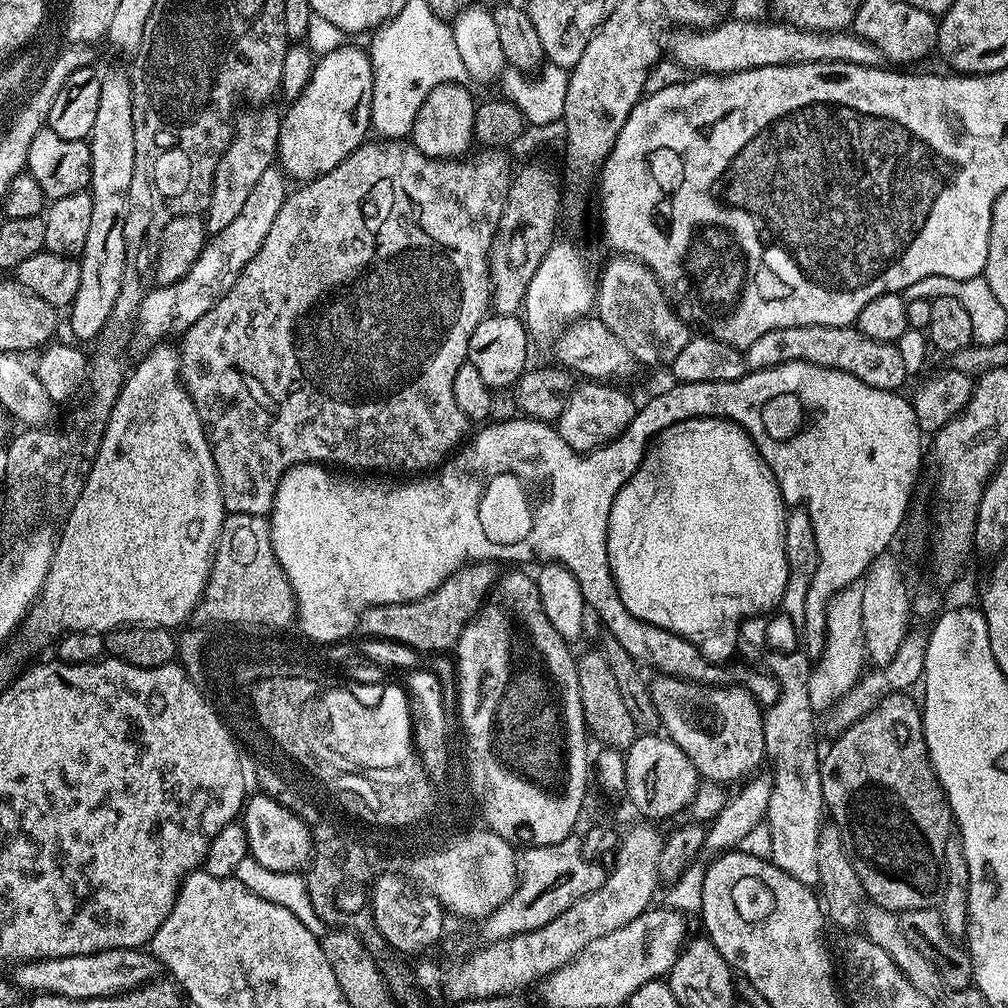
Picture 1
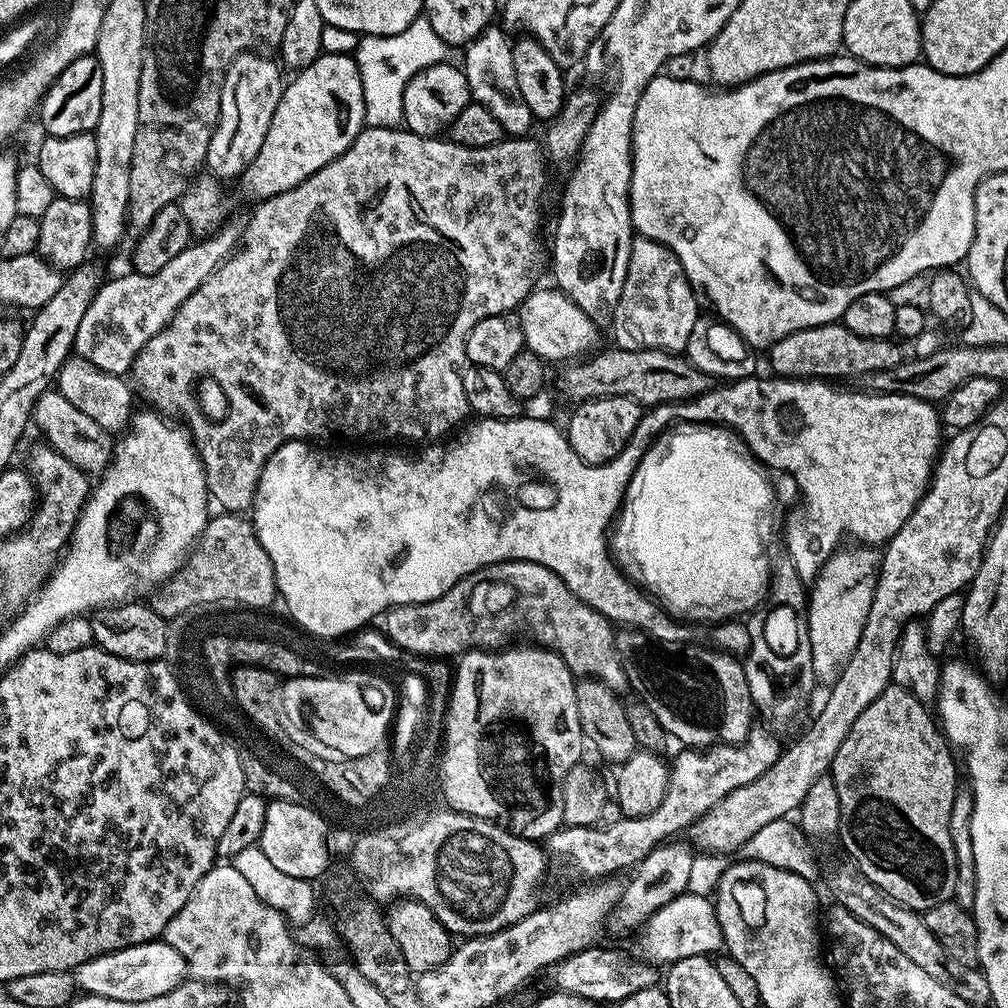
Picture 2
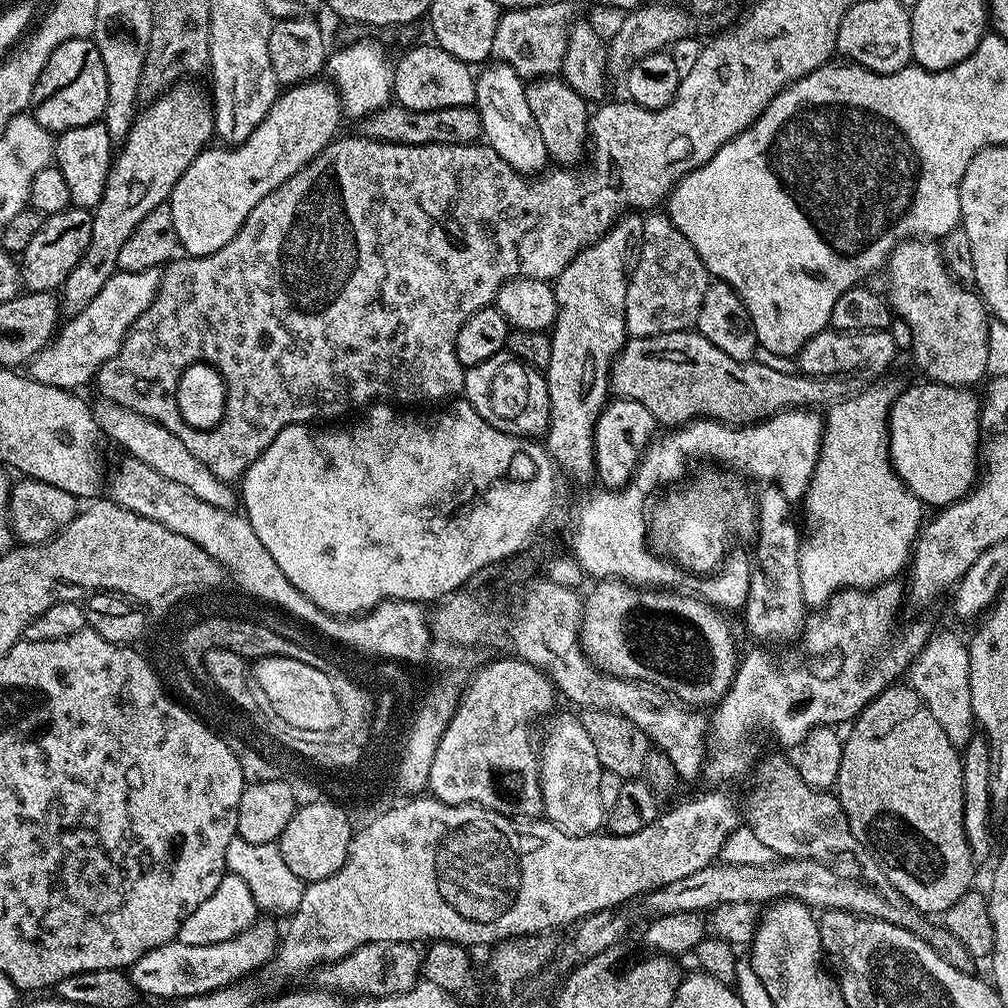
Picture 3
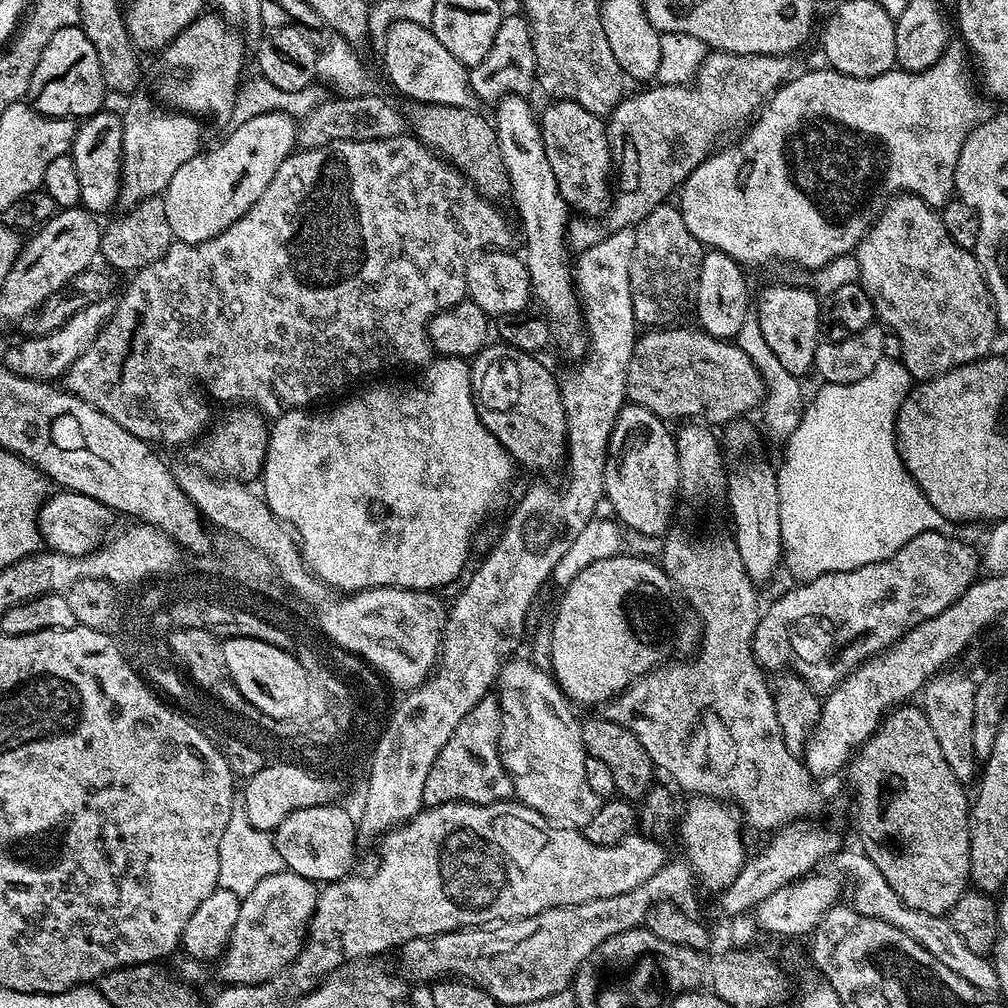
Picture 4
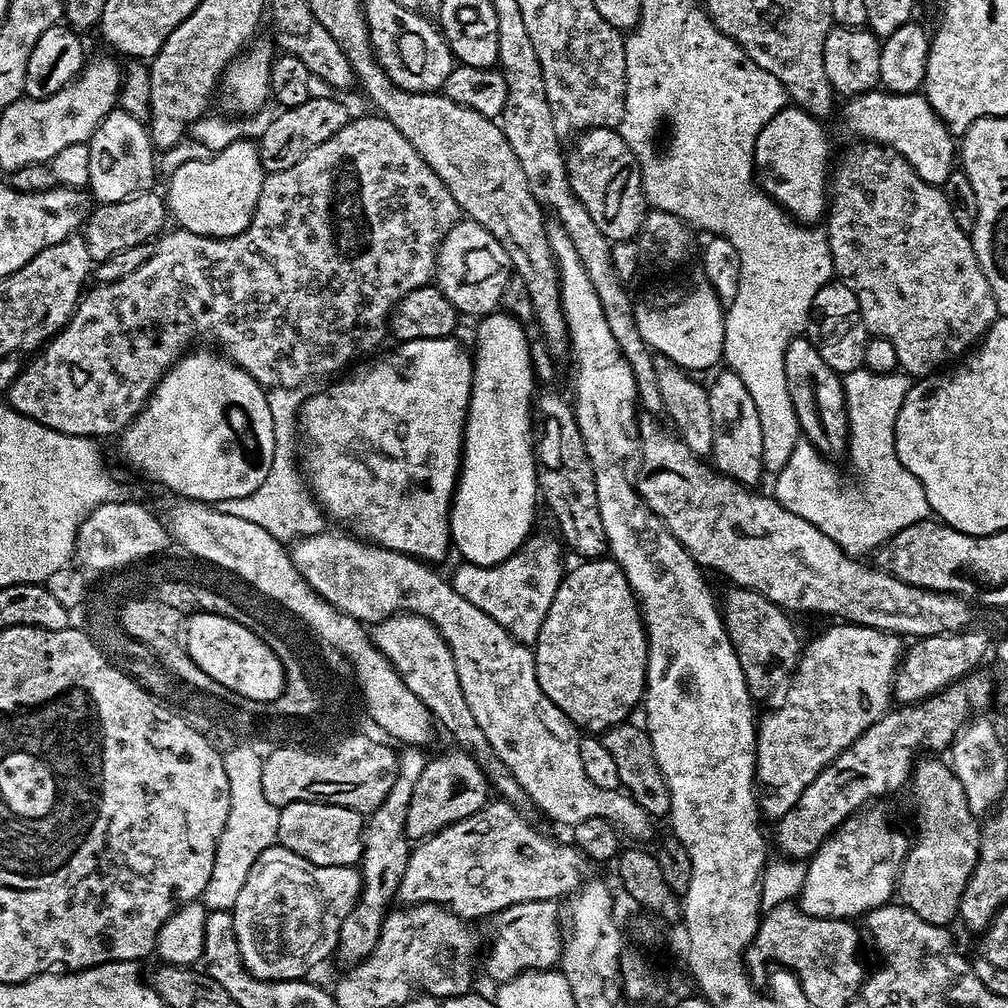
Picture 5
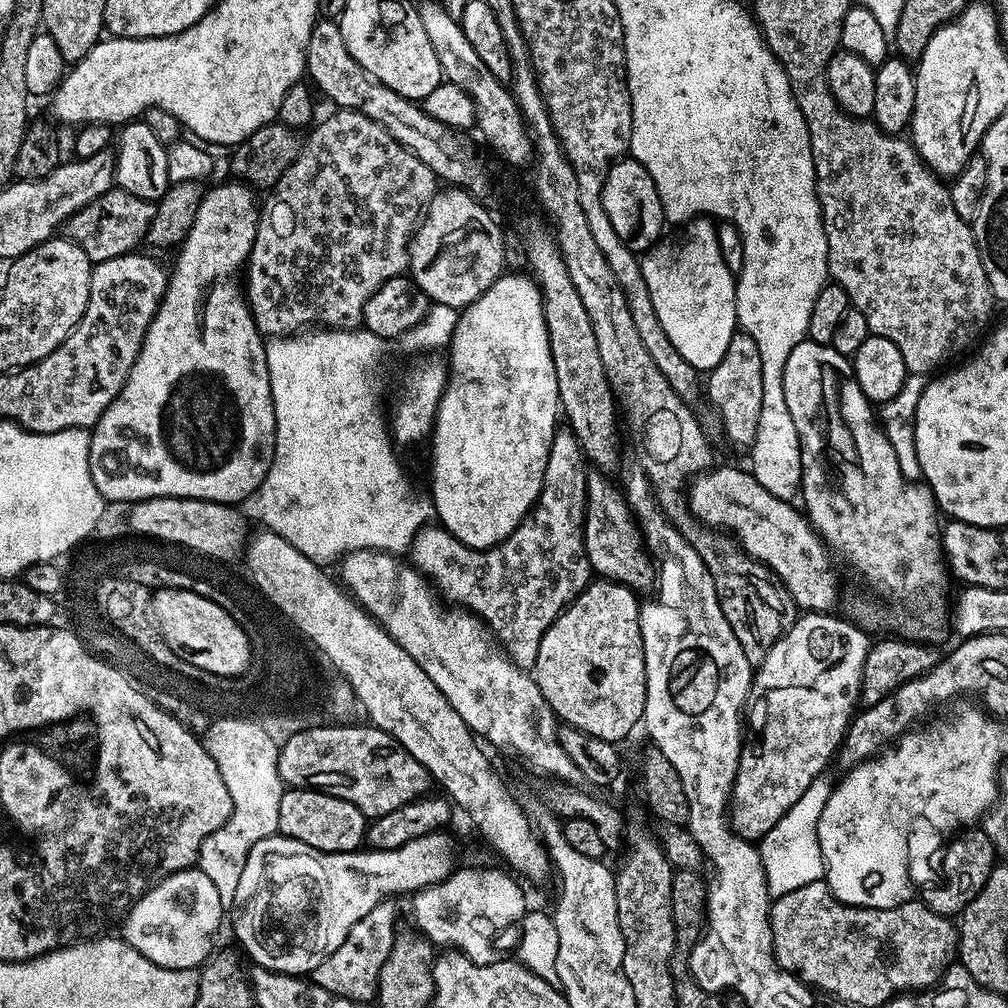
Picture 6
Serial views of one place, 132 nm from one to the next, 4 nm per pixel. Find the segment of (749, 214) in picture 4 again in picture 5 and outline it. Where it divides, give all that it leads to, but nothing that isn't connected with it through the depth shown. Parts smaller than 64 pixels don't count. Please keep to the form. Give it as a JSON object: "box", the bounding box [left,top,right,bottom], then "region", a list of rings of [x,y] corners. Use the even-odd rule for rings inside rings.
{"box":[755,90,958,226],"region":[[[873,90],[851,97],[845,104],[848,105],[844,108],[844,120],[854,135],[864,136],[860,138],[883,144],[885,148],[895,150],[899,156],[905,156],[910,166],[914,166],[914,170],[926,182],[943,186],[948,175],[954,171],[954,161],[958,156],[954,137],[923,94]],[[786,106],[781,112],[774,114],[774,118],[770,118],[770,122],[766,122],[762,134],[758,134],[756,139],[755,171],[758,173],[760,187],[805,226],[812,226],[823,221],[830,203],[828,195],[830,192],[830,165],[833,163],[832,144],[828,141],[827,130],[820,124],[823,123],[817,117],[803,112],[801,108]],[[883,128],[888,128],[888,136],[880,132]]]}

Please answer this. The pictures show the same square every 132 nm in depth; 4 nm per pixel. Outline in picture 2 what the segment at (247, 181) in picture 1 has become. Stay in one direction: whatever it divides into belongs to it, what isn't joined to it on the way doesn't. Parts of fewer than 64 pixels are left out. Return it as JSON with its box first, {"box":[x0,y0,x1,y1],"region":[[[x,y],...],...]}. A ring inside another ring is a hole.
{"box":[205,52,285,181],"region":[[[254,52],[240,55],[228,67],[226,78],[223,80],[222,99],[219,102],[219,120],[210,146],[207,148],[205,167],[219,181],[239,179],[245,169],[258,156],[263,139],[270,128],[281,95],[284,92],[285,79],[279,63]]]}

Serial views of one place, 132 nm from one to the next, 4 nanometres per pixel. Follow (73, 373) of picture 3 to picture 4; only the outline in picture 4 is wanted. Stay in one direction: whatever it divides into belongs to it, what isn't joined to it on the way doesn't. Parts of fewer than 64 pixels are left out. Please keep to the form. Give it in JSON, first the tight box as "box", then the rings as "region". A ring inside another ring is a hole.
{"box":[2,299,113,382],"region":[[[111,299],[98,302],[94,306],[86,306],[86,310],[78,310],[78,314],[74,314],[74,318],[70,318],[70,322],[66,322],[66,326],[53,332],[32,334],[29,340],[20,340],[17,344],[10,345],[2,356],[6,370],[10,370],[22,378],[45,382],[52,382],[63,377],[69,366],[88,349],[90,342],[94,342],[94,338],[98,338],[98,334],[104,329],[104,323],[112,315],[113,307]]]}

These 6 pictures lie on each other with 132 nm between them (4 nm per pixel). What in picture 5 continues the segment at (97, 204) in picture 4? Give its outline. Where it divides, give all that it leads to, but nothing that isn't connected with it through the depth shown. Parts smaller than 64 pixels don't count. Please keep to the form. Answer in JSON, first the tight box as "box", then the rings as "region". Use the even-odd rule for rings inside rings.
{"box":[87,110,156,204],"region":[[[114,110],[102,118],[100,125],[88,140],[90,154],[87,191],[96,204],[122,202],[139,192],[147,192],[156,180],[154,145],[145,121],[134,114]]]}

